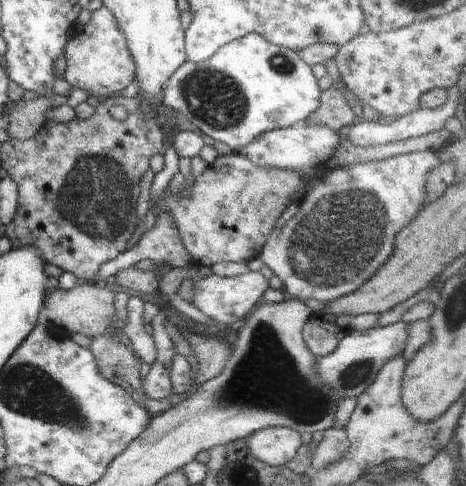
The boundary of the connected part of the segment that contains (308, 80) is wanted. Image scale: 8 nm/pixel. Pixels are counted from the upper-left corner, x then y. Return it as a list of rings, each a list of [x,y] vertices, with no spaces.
[[[248,33],[221,46],[201,63],[186,59],[168,79],[164,87],[163,104],[181,118],[189,120],[215,142],[227,144],[232,151],[241,152],[249,142],[265,132],[306,122],[320,104],[321,88],[308,65],[296,51],[267,41],[261,34]]]

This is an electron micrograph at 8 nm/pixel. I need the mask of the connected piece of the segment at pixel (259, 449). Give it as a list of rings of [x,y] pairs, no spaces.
[[[264,427],[247,438],[248,450],[264,464],[286,465],[303,444],[300,435],[288,427]]]

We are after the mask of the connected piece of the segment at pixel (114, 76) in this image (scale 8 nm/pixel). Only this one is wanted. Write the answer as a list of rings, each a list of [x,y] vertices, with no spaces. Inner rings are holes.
[[[104,6],[94,11],[90,21],[72,34],[63,51],[66,69],[62,78],[73,87],[86,90],[92,102],[100,102],[108,96],[117,96],[134,81],[134,59],[122,31],[118,28],[117,20]]]

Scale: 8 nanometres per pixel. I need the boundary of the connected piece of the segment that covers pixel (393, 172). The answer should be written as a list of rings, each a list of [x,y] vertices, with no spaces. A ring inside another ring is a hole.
[[[418,151],[418,152],[411,152],[408,154],[398,155],[392,158],[387,158],[384,160],[379,160],[379,161],[370,161],[370,162],[362,161],[361,163],[352,165],[351,167],[347,165],[346,167],[342,167],[341,169],[334,169],[328,172],[328,174],[324,176],[324,178],[320,178],[320,180],[318,180],[318,182],[314,184],[313,191],[311,188],[310,191],[304,194],[304,198],[302,198],[302,200],[298,204],[299,209],[297,210],[297,214],[294,215],[284,227],[280,229],[276,229],[276,228],[272,229],[272,232],[268,235],[268,238],[265,240],[264,246],[262,247],[262,250],[260,251],[260,254],[259,254],[260,258],[262,258],[266,266],[269,266],[273,274],[278,276],[278,278],[280,278],[280,280],[282,281],[282,284],[284,284],[283,290],[285,294],[287,296],[294,297],[295,299],[306,301],[306,300],[314,300],[315,298],[316,300],[318,300],[318,302],[327,303],[328,301],[337,299],[338,297],[354,292],[365,280],[368,280],[368,278],[370,278],[382,266],[382,264],[386,262],[386,260],[390,258],[390,255],[392,254],[392,251],[394,250],[395,236],[398,234],[398,232],[402,230],[402,228],[404,228],[404,226],[406,226],[406,224],[408,224],[416,216],[416,213],[424,206],[423,202],[425,201],[425,198],[426,198],[426,190],[425,190],[426,174],[428,174],[428,172],[430,172],[433,168],[436,168],[440,163],[441,162],[439,161],[438,155],[435,152]]]

